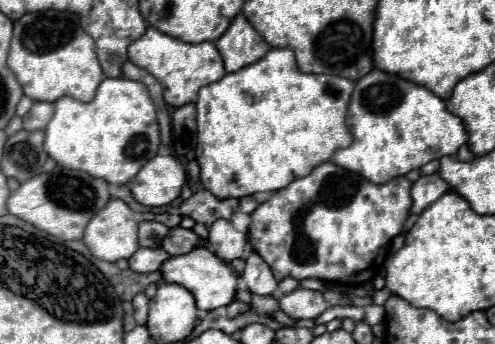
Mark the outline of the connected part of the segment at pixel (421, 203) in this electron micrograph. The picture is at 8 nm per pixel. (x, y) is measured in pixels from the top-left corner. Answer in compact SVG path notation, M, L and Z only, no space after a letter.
M439 174L421 176L413 188L411 188L411 214L421 214L429 204L433 204L437 198L441 198L449 190L447 182L439 178Z

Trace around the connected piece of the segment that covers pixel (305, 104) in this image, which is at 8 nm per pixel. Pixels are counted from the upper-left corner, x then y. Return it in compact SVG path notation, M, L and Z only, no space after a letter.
M271 48L261 60L257 60L255 64L249 64L245 68L241 68L239 72L233 74L225 74L221 80L203 86L199 90L199 98L195 102L197 106L197 148L195 148L195 156L197 162L201 166L201 184L213 194L223 198L243 198L243 196L251 196L255 192L275 192L279 188L285 188L287 184L291 184L291 180L309 176L313 168L317 168L323 162L329 162L331 156L335 154L337 148L345 148L351 144L351 134L345 126L345 116L347 116L347 104L351 98L355 84L347 78L341 76L327 76L327 74L303 74L297 64L295 64L295 54L291 52L291 48Z

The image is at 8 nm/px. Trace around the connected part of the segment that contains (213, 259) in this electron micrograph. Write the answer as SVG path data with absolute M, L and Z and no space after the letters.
M193 248L191 252L183 254L183 256L171 256L163 262L163 268L159 268L161 276L165 282L169 284L179 284L183 288L187 288L199 310L215 310L221 306L227 306L233 296L235 296L235 288L237 288L237 274L231 268L231 264L219 260L209 248Z

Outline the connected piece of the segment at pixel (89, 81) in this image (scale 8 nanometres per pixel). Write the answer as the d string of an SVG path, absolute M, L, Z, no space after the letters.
M47 10L21 16L13 28L7 66L17 76L23 94L39 102L55 102L63 96L91 102L103 80L103 70L95 56L95 42L71 12Z

